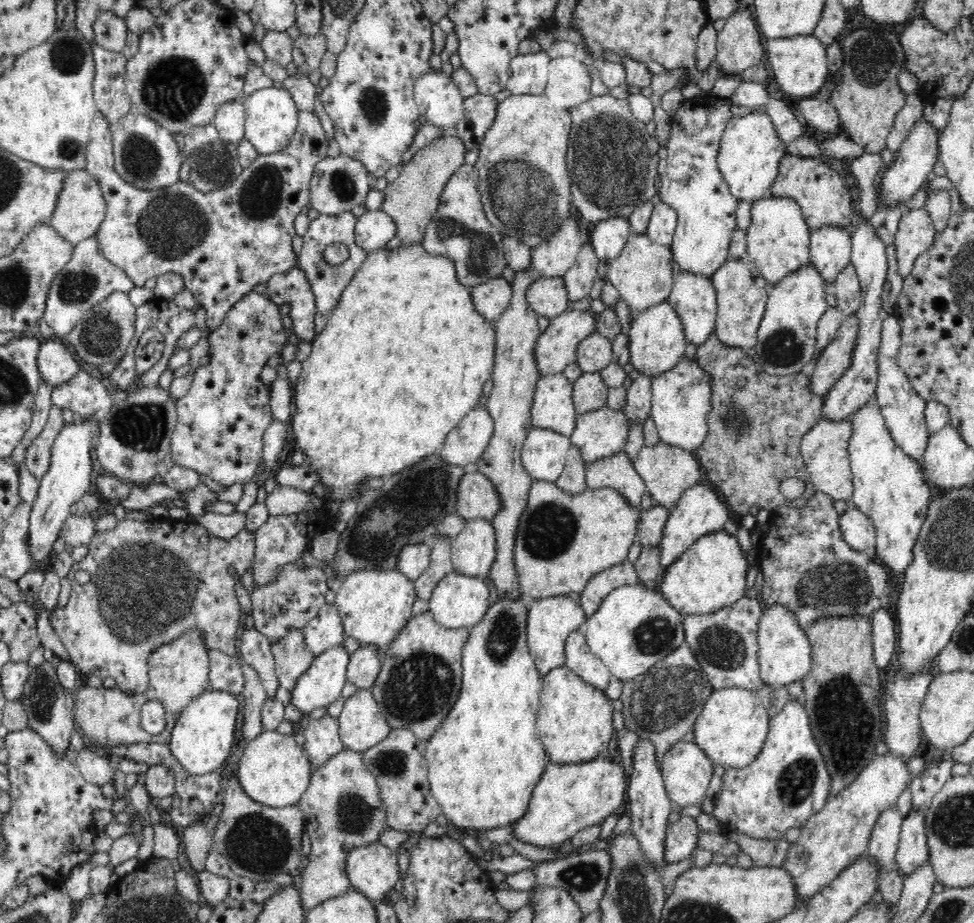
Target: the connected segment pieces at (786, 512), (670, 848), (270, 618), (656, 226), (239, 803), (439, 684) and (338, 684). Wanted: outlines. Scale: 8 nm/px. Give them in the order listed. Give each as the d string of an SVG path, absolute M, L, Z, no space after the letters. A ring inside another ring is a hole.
M816 491L801 507L782 505L770 513L767 531L763 531L756 547L763 578L763 606L781 604L797 618L805 631L822 616L865 616L871 619L872 612L878 608L893 610L898 586L886 565L879 562L873 552L854 550L843 540L839 529L840 515L834 509L833 498Z
M681 816L678 822L669 824L664 843L664 858L667 864L680 862L690 856L698 848L698 835L700 830L695 819L690 816Z
M290 563L284 565L277 577L266 584L256 584L250 595L254 627L264 634L270 645L288 634L291 627L302 629L312 620L324 604L324 594L329 589L326 585L326 573L320 567L300 569Z
M665 202L654 205L644 234L652 242L670 247L677 225L677 212Z
M236 778L228 780L224 806L216 828L213 830L213 849L224 855L233 875L258 882L272 880L280 874L293 877L303 875L302 833L305 819L300 808L284 806L271 808L250 799Z
M430 610L410 617L406 626L394 638L394 642L390 642L390 648L384 652L380 672L376 682L370 688L382 716L392 729L410 728L416 738L424 742L432 737L454 702L458 700L462 682L462 648L464 648L469 634L470 630L467 628L449 629L438 624Z
M338 644L314 657L313 663L296 681L290 704L302 715L328 707L340 698L346 680L349 653Z

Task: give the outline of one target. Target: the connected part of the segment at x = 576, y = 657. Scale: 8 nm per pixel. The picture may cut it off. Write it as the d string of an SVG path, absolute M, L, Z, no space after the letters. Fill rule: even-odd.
M571 632L565 642L565 666L574 671L584 682L600 690L606 690L611 672L592 654L584 633Z

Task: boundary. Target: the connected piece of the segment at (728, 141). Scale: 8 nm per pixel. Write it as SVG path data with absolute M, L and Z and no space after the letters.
M752 111L744 116L734 114L728 121L720 139L716 160L731 193L739 201L754 203L771 190L780 159L786 152L787 145L778 138L771 118L766 113Z

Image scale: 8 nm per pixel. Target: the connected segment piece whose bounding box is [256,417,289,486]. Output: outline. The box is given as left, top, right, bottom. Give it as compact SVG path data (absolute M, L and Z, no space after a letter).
M274 417L262 435L265 469L256 480L258 486L263 486L264 481L270 477L269 473L271 469L278 464L276 460L278 460L279 454L282 452L282 448L284 448L288 437L288 423Z

